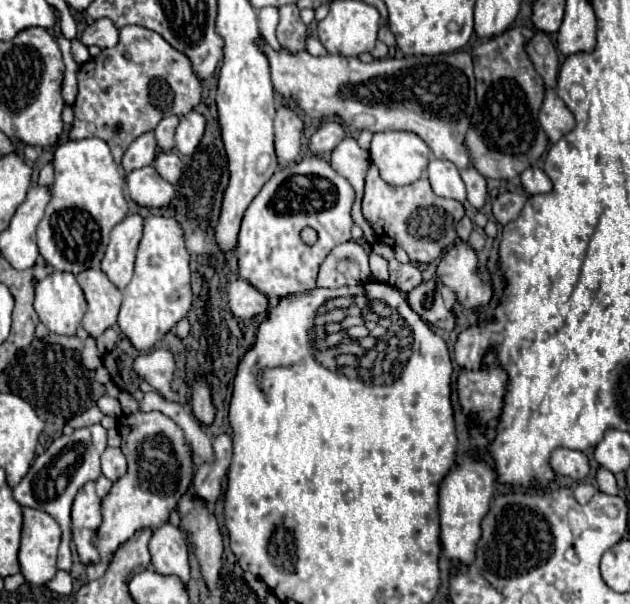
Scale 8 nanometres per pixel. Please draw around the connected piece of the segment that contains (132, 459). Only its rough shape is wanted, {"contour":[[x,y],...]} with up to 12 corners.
{"contour":[[162,412],[118,418],[126,474],[102,498],[102,562],[166,524],[194,454]]}

